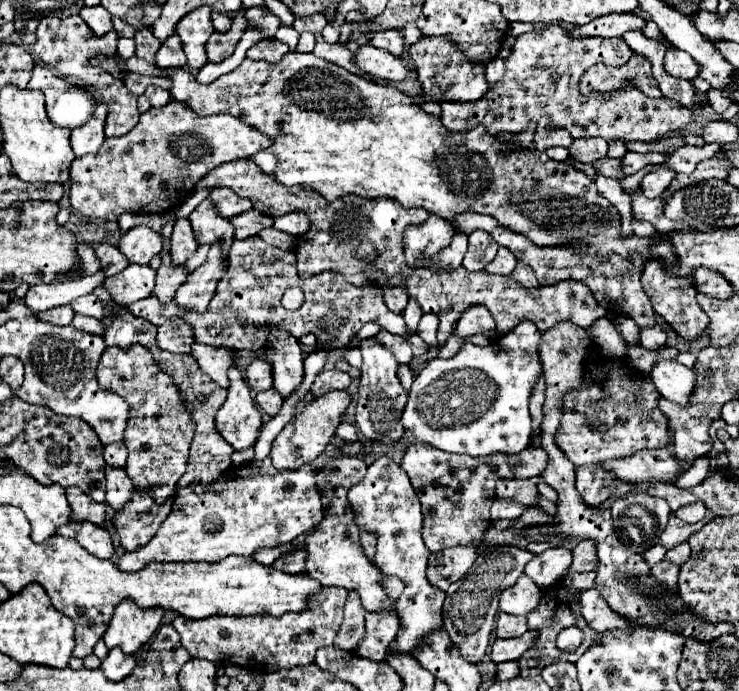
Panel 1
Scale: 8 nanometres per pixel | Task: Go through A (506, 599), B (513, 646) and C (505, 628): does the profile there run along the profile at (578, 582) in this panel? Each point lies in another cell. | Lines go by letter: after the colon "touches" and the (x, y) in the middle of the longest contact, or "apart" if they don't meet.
A: touches (533, 610)
B: touches (531, 644)
C: touches (527, 623)

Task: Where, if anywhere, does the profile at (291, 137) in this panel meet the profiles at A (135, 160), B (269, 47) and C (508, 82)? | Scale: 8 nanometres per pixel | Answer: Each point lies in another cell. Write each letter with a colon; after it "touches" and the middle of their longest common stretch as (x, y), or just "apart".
A: touches (231, 115)
B: touches (267, 61)
C: touches (466, 129)

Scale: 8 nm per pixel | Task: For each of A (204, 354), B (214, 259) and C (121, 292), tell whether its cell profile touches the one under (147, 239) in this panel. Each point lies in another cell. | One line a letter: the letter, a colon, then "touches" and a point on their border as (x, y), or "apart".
A: apart
B: apart
C: touches (138, 263)

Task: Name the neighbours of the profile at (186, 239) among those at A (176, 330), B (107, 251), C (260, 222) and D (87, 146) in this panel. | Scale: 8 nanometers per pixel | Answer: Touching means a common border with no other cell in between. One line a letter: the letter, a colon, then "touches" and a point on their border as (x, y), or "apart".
A: apart
B: apart
C: apart
D: apart

